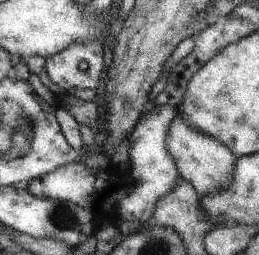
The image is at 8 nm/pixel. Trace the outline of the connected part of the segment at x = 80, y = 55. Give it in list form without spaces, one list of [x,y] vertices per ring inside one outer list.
[[[101,39],[77,43],[45,58],[47,78],[65,93],[75,88],[95,91],[103,71],[101,47]]]

